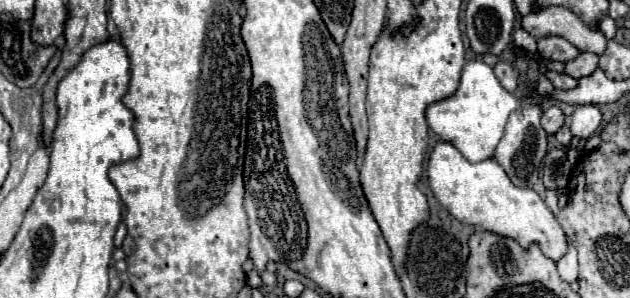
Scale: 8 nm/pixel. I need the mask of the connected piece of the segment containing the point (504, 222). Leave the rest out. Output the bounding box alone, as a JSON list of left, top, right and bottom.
[427,142,567,262]

